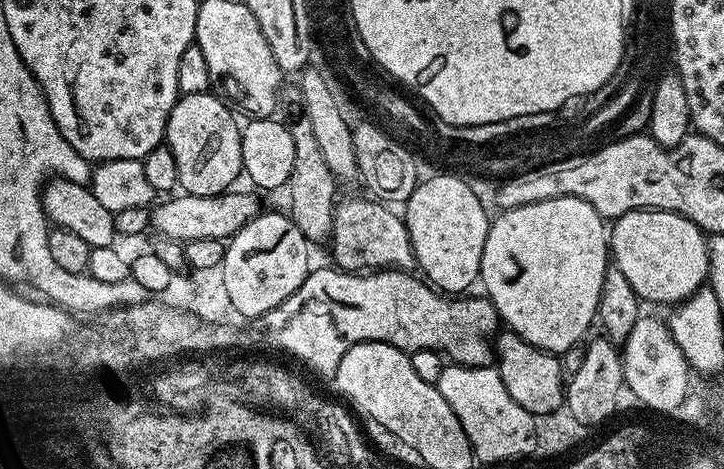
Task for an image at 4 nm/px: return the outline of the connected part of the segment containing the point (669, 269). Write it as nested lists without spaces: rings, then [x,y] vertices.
[[[643,208],[622,214],[610,228],[610,256],[637,296],[647,303],[678,305],[705,287],[708,278],[706,234],[677,212]]]

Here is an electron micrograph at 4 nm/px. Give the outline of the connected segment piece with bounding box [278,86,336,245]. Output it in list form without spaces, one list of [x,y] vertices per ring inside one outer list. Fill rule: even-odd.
[[[281,87],[278,112],[281,117],[286,118],[290,139],[294,141],[294,170],[290,170],[290,178],[286,185],[288,200],[292,203],[291,218],[298,230],[302,230],[304,237],[313,245],[320,244],[323,240],[325,243],[330,236],[330,221],[334,211],[332,195],[336,192],[336,184],[332,181],[332,168],[326,166],[326,158],[318,147],[318,138],[314,138],[310,118],[304,113],[304,96],[299,87]]]

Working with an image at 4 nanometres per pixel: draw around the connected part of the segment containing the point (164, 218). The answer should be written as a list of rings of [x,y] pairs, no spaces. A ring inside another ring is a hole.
[[[236,191],[221,192],[218,196],[179,194],[180,196],[173,195],[171,198],[161,199],[164,201],[160,205],[157,203],[151,209],[151,227],[157,233],[165,235],[166,238],[179,242],[198,238],[227,241],[238,230],[242,230],[242,226],[246,226],[246,222],[250,222],[258,215],[255,198],[248,192]],[[172,198],[173,200],[168,200]]]

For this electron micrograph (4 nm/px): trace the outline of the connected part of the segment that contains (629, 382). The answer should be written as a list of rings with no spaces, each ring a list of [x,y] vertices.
[[[648,314],[641,315],[624,340],[620,353],[625,387],[646,407],[672,414],[691,391],[692,369],[663,319],[660,321]]]

